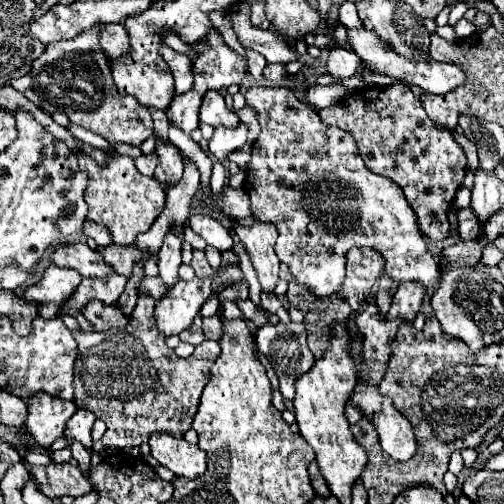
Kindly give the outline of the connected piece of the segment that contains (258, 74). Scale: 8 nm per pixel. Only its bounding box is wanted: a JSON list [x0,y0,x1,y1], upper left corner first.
[246,50,266,80]

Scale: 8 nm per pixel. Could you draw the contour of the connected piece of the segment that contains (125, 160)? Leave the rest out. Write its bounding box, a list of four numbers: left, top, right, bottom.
[78,148,166,244]

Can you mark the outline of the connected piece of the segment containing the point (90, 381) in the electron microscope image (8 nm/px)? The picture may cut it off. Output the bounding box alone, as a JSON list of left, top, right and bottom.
[72,292,220,450]

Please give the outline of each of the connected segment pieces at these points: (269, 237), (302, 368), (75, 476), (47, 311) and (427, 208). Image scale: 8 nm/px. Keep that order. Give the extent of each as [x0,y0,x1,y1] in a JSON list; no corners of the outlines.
[[234,224,280,290],[256,322,316,400],[30,464,90,498],[24,264,82,318],[318,84,466,240]]

